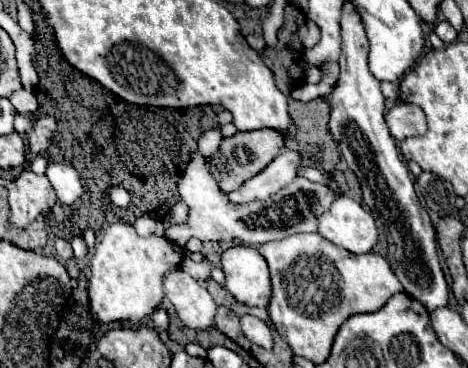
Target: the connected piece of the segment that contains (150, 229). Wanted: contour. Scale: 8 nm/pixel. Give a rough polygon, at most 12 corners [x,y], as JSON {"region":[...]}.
{"region":[[142,216],[134,222],[140,236],[164,234],[160,220]]}

